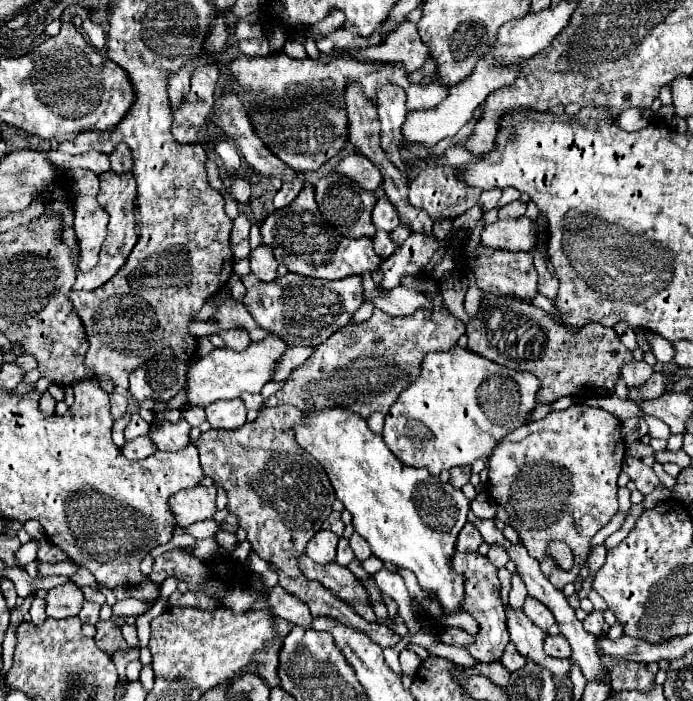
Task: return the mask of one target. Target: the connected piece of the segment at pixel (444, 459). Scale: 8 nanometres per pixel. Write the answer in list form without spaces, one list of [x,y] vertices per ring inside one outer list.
[[[454,347],[444,353],[428,353],[422,363],[422,375],[416,379],[416,383],[404,389],[390,407],[382,437],[402,463],[410,467],[426,467],[432,475],[440,475],[442,471],[450,471],[454,467],[472,465],[476,459],[488,459],[498,447],[500,439],[528,423],[532,409],[538,405],[538,391],[540,379],[536,379],[536,375],[502,367],[468,349]]]

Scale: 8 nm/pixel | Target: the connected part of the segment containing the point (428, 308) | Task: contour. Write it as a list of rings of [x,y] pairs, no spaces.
[[[362,275],[362,283],[364,283],[366,299],[372,297],[374,307],[386,311],[392,317],[414,315],[418,309],[424,311],[426,319],[432,317],[432,301],[426,295],[422,295],[420,291],[408,291],[406,287],[396,287],[388,293],[380,293],[374,287],[372,275]]]

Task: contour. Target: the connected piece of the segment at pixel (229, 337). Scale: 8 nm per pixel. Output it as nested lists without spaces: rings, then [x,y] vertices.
[[[208,323],[208,331],[210,331],[210,333],[218,333],[218,335],[224,339],[226,347],[232,349],[232,351],[244,351],[244,349],[248,349],[248,345],[250,345],[248,333],[246,333],[244,329],[240,329],[240,327],[238,327],[238,329],[222,331],[216,323]]]

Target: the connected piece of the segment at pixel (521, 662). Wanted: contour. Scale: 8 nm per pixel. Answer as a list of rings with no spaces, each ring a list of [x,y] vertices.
[[[506,645],[506,651],[504,651],[500,663],[512,673],[512,671],[516,671],[516,669],[522,669],[522,667],[526,665],[526,659],[516,651],[514,645]]]

